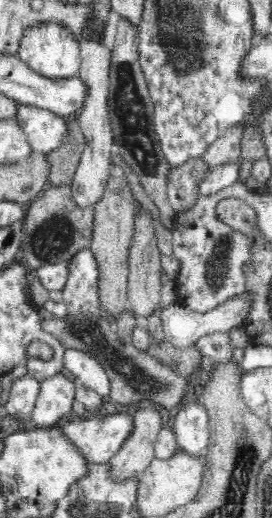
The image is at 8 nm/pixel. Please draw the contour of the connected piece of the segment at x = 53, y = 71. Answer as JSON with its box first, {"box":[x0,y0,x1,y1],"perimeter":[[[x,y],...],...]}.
{"box":[18,23,81,79],"perimeter":[[[55,23],[30,27],[24,35],[18,57],[31,71],[46,78],[61,79],[79,76],[81,73],[81,47],[72,34]]]}

